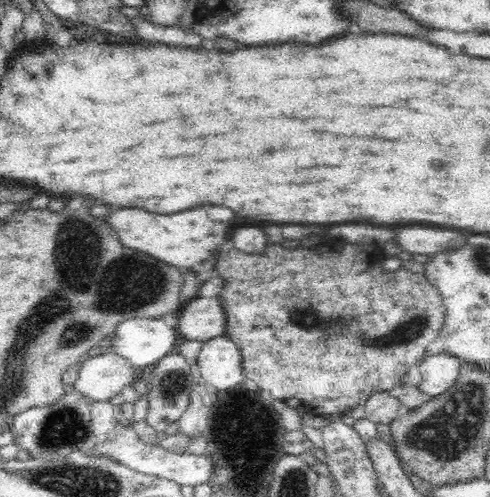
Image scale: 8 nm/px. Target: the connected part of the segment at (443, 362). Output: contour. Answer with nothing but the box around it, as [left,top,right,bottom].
[418,354,462,399]

